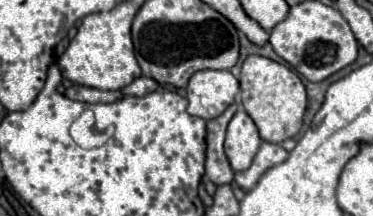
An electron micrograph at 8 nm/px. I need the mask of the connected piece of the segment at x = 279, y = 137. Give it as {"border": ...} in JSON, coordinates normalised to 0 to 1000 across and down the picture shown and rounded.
{"border":[[[670,255],[649,292],[643,412],[649,486],[670,551],[686,569],[702,653],[756,662],[761,644],[777,644],[804,606],[820,514],[820,412],[804,356],[772,301],[740,292],[702,255]]]}

